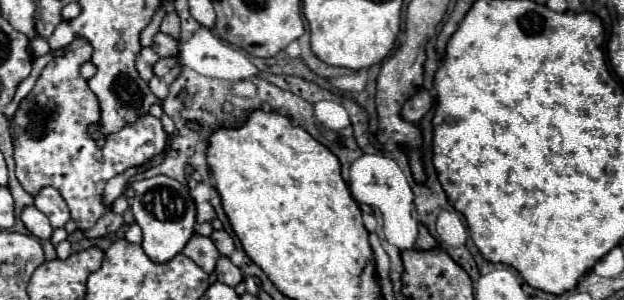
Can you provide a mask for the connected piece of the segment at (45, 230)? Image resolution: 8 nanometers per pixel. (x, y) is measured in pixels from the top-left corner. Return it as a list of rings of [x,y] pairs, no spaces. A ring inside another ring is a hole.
[[[26,206],[20,214],[24,226],[28,228],[30,234],[34,234],[36,238],[42,238],[42,240],[48,240],[52,236],[52,226],[50,226],[50,220],[36,208],[36,206]]]

